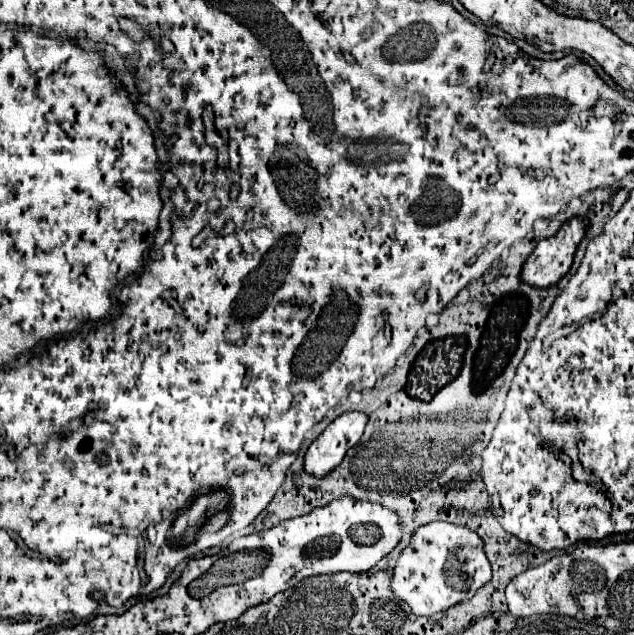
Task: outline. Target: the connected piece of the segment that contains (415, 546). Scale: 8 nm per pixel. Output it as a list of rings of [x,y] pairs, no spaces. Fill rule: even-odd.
[[[431,522],[411,535],[410,542],[395,564],[391,588],[397,598],[405,600],[413,614],[431,616],[443,612],[457,602],[471,598],[492,578],[492,568],[485,554],[483,540],[467,526],[453,526],[447,522]],[[435,550],[435,554],[433,554]],[[457,552],[459,568],[449,560]],[[461,570],[461,572],[459,572]]]

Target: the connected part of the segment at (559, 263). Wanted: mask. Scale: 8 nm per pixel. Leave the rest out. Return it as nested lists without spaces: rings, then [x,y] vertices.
[[[575,216],[561,226],[559,234],[541,240],[523,266],[523,282],[539,288],[557,284],[569,272],[577,244],[583,240],[587,228],[585,218]]]

